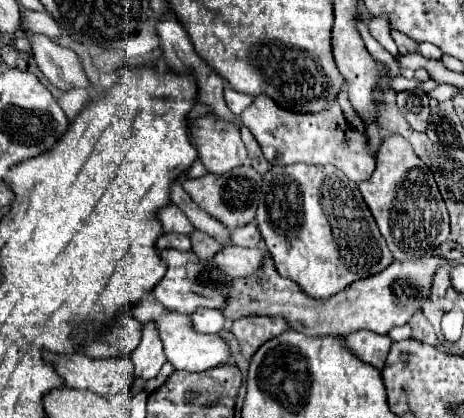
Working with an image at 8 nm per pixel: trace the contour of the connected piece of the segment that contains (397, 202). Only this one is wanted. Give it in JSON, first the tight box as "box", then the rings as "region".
{"box":[360,134,448,260],"region":[[[392,134],[382,140],[376,156],[376,170],[370,180],[360,182],[360,192],[396,260],[428,258],[442,242],[448,240],[448,212],[434,174],[414,154],[412,144],[404,136]]]}

